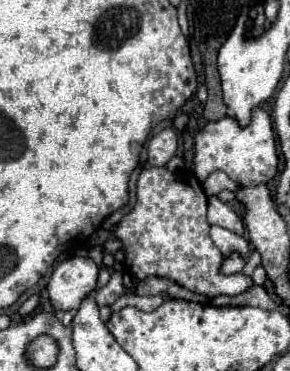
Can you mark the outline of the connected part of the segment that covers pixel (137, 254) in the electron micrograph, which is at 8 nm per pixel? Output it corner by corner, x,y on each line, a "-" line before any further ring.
144,168
138,178
136,206
120,220
114,236
122,240
126,250
126,268
136,278
148,276
168,278
188,290
208,298
228,294
238,296
254,282
250,276
238,272
224,276
220,272
222,254
210,238
210,224
206,222
206,194
194,177
184,179
168,168

